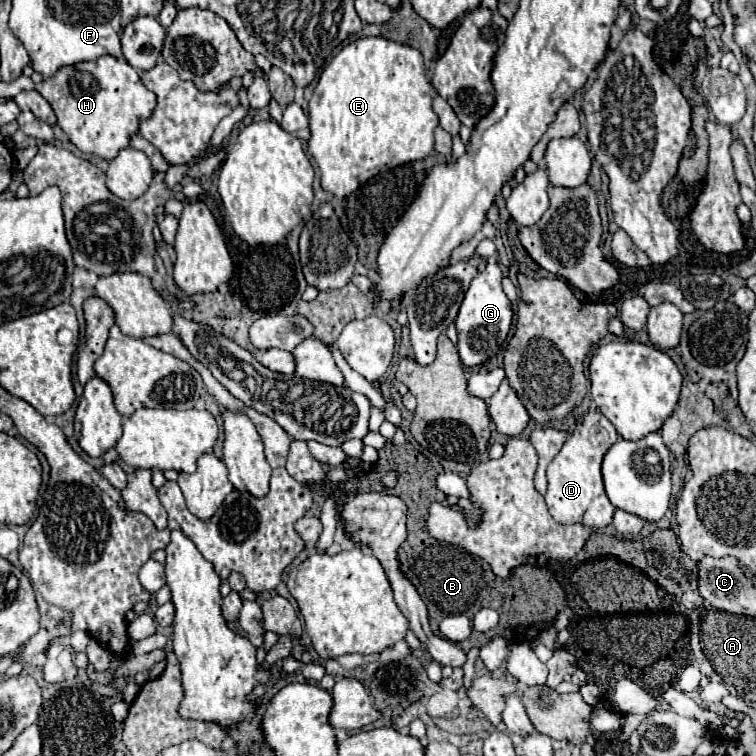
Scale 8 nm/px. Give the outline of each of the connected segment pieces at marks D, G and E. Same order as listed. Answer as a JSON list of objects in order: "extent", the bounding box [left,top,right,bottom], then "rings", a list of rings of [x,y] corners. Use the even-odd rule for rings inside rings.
[{"extent":[545,409,619,527],"rings":[[[597,409],[585,413],[577,425],[575,431],[569,435],[557,457],[547,467],[547,479],[549,489],[545,495],[549,513],[557,523],[569,525],[569,523],[581,523],[585,527],[607,527],[613,519],[615,507],[609,503],[603,479],[601,479],[601,459],[605,451],[619,439],[613,423]]]},{"extent":[455,263,513,367],"rings":[[[487,263],[487,269],[481,271],[471,281],[471,285],[465,293],[459,315],[455,319],[457,333],[459,333],[457,353],[459,353],[463,367],[477,367],[477,365],[485,363],[487,359],[495,357],[501,349],[499,341],[507,339],[511,319],[513,319],[513,309],[511,309],[511,301],[505,297],[503,289],[501,289],[501,279],[503,279],[503,273],[501,273],[499,265]]]},{"extent":[307,37,439,197],"rings":[[[359,37],[347,43],[323,69],[309,99],[311,139],[307,149],[321,171],[321,187],[335,197],[345,197],[381,171],[425,159],[433,151],[433,131],[439,123],[431,109],[431,91],[423,57],[413,47],[383,37]]]}]

